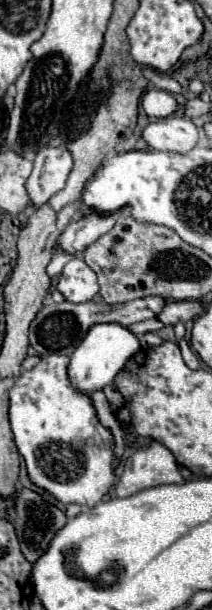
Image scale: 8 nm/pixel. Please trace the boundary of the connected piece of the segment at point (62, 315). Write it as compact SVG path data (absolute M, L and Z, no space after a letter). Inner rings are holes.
M146 297L146 299L136 299L136 301L128 301L124 305L104 305L104 303L70 303L70 301L62 301L62 303L46 303L38 315L34 317L34 321L30 323L30 347L38 353L38 357L44 355L66 355L70 357L76 349L76 345L86 337L86 333L90 331L92 325L98 323L118 323L122 327L128 327L132 323L138 321L146 321L156 317L156 313L160 313L160 309L164 307L164 299L160 297Z

